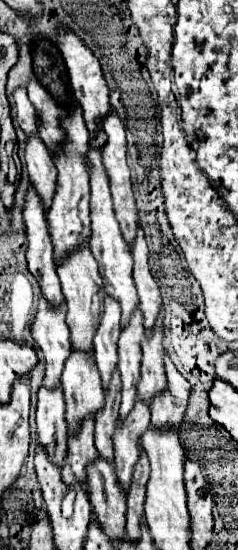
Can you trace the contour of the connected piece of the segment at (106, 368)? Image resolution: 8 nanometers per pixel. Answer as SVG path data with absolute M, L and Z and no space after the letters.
M105 294L105 310L101 314L99 328L93 336L93 350L95 350L95 360L97 368L103 378L103 388L107 388L109 378L113 368L117 366L117 338L121 332L121 310L119 302Z

